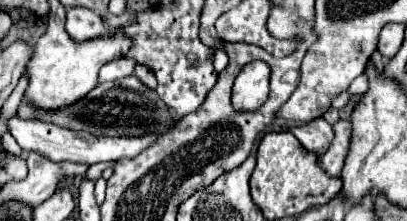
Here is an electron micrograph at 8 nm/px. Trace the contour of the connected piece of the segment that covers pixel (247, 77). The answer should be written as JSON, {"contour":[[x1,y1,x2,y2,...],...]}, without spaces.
{"contour":[[264,61,248,63,236,77,232,89,232,107,238,113,256,111,268,99,268,71]]}

